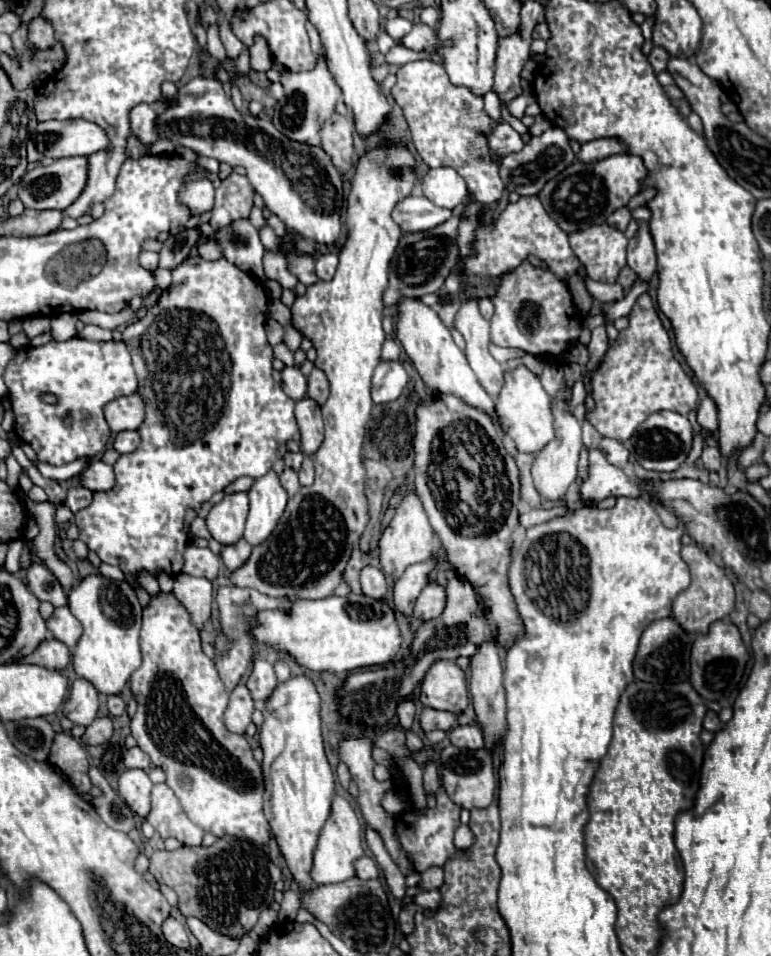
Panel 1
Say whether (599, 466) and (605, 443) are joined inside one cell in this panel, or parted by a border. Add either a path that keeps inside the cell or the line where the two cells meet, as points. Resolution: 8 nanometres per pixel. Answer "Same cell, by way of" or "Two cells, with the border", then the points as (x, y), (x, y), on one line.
Two cells, with the border (596, 446), (602, 451), (602, 454), (605, 454), (606, 460), (608, 460), (610, 464), (613, 464), (618, 468), (626, 469)

